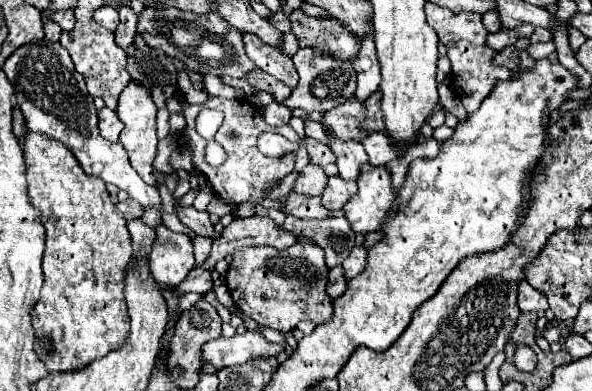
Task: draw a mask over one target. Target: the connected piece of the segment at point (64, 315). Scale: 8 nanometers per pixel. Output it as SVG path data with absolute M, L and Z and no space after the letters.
M29 132L23 136L21 148L25 152L25 176L31 204L43 210L45 226L45 284L41 288L41 298L31 312L35 328L35 352L49 372L77 370L95 358L103 358L109 350L119 348L129 336L129 312L123 288L125 266L133 256L131 236L123 214L111 202L105 182L85 174L81 164L75 160L75 154L63 142L51 140L41 132Z

